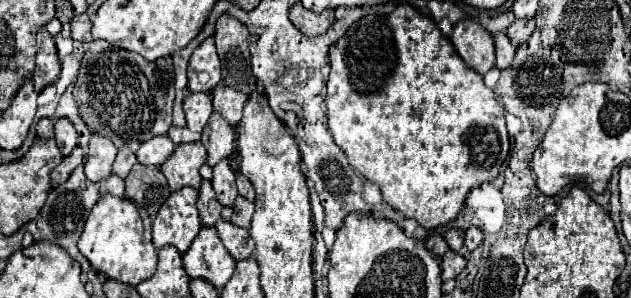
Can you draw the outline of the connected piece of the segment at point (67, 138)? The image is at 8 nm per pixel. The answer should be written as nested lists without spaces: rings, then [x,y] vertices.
[[[56,119],[54,139],[56,139],[56,145],[64,157],[70,155],[72,149],[78,145],[78,133],[68,119]]]

